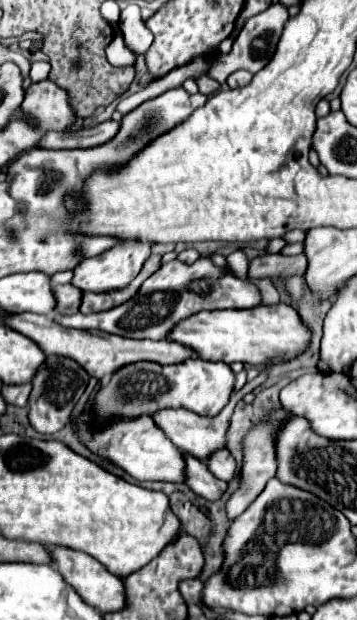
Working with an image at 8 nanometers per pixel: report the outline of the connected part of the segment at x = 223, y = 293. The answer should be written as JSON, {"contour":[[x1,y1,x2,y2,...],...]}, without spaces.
{"contour":[[200,257,196,263,192,263,192,265,186,265,186,263,182,263,182,261,170,261,170,263,166,263,166,265,162,265,152,277,148,277,146,281,144,281,144,285,140,287,140,291,138,291,138,295,134,297,134,299,130,299,130,303,124,303,122,307,114,307,114,309,110,309,110,311,104,311,104,313,90,313,90,315,84,315,84,313,74,313,74,315,60,315,60,313,56,313,54,315,54,321,58,323,58,325,64,325,64,327,72,327,72,329,86,329,86,331,92,331,92,329,98,329,98,331,106,331,106,333,114,333,114,335,122,335,122,337,132,337,132,339,154,339,154,341,158,341,158,339,168,339,168,335,172,333,172,329,180,323,180,321,184,321,184,319,188,319,188,317,192,317,192,315,196,315,196,313,200,313,200,311,216,311,216,309,246,309,246,307,256,307,256,305,260,305,262,303,262,295,260,295,260,289,258,289,258,285,256,283,252,283,252,279,240,279,234,271,230,271,230,269,224,269,224,267,216,267,208,257]]}

